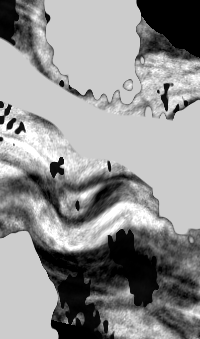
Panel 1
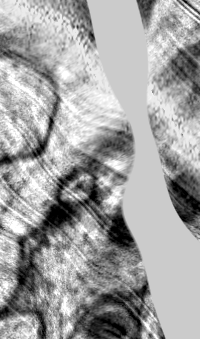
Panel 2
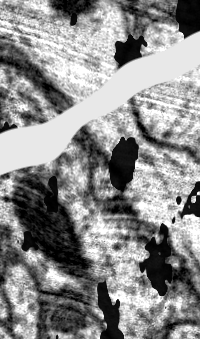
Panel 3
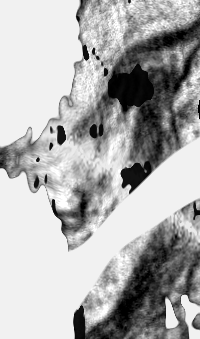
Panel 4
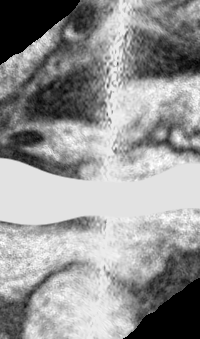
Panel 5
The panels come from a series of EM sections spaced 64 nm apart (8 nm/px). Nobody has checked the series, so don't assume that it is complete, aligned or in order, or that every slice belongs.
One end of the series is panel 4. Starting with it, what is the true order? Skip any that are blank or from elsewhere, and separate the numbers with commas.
4, 5, 1, 3, 2

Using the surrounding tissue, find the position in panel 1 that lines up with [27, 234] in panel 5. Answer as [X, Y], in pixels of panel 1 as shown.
[21, 161]

